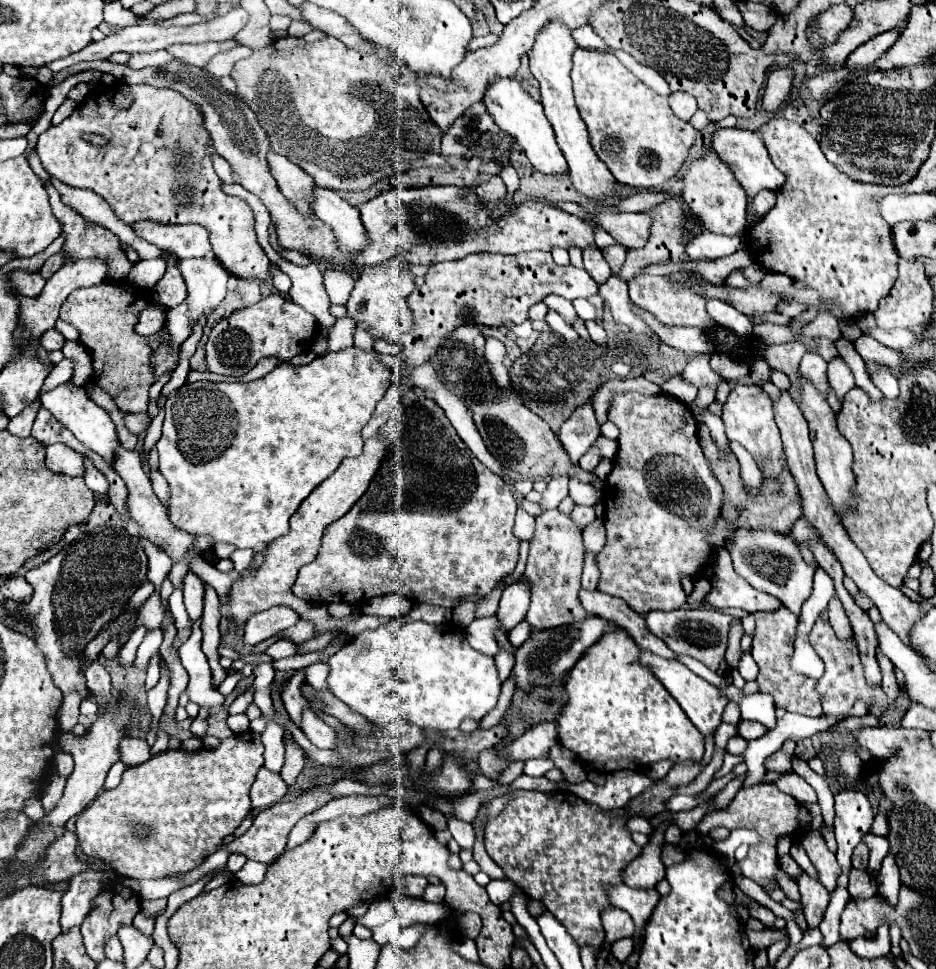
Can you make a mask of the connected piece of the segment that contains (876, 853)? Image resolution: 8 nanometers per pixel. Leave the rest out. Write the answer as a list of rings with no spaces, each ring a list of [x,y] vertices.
[[[872,833],[866,834],[862,842],[869,848],[869,862],[867,871],[876,879],[881,868],[881,863],[889,850],[889,842],[886,837],[876,836]]]

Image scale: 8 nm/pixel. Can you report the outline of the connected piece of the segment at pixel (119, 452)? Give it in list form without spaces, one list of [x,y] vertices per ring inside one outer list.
[[[120,444],[120,448],[116,448],[116,462],[114,462],[114,470],[116,474],[126,482],[128,488],[128,498],[126,498],[126,508],[132,516],[132,520],[140,526],[142,536],[150,538],[158,548],[162,548],[174,562],[182,560],[186,556],[186,552],[192,546],[192,536],[188,536],[188,532],[180,532],[178,528],[172,528],[172,522],[166,516],[166,510],[162,508],[158,496],[152,490],[152,482],[148,478],[148,474],[142,470],[142,458],[136,450],[128,450]]]

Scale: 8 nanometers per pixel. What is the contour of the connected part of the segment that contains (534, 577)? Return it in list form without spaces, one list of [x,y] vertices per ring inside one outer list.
[[[548,510],[536,518],[536,534],[530,542],[526,578],[530,580],[530,610],[526,622],[530,624],[530,636],[542,632],[544,628],[558,628],[572,624],[574,620],[586,620],[586,612],[580,606],[580,574],[584,562],[584,544],[582,530],[560,510]]]

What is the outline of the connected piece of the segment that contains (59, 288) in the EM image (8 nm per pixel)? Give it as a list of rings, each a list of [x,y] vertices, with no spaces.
[[[80,258],[80,260],[68,260],[56,274],[52,274],[52,278],[46,282],[44,292],[32,300],[32,298],[22,298],[20,304],[20,322],[22,324],[22,336],[28,340],[36,340],[38,336],[42,336],[46,330],[54,328],[56,320],[58,320],[58,310],[62,306],[62,302],[68,298],[68,292],[76,290],[76,288],[84,288],[84,286],[96,286],[100,282],[104,282],[108,276],[108,262],[106,258]]]

